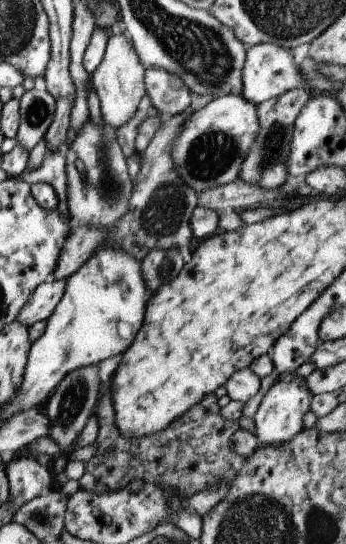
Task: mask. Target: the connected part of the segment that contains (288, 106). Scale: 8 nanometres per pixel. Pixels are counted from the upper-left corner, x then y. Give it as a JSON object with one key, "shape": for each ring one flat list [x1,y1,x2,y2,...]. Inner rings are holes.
{"shape":[[301,85,283,93,280,97,274,97,257,105,260,131,258,131,258,139,254,141,254,145,244,157,242,171,238,175,239,179,250,185,260,185,266,191,274,191,285,183,288,177,286,159,290,153,294,123,300,111,304,109,304,105,308,103,308,99,310,99,310,92,304,85]]}

